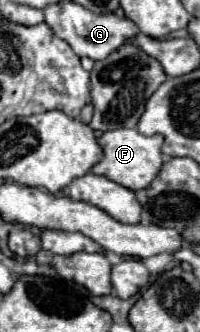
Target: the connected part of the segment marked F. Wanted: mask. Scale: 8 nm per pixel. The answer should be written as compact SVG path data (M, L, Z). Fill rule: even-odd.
M120 128L120 130L110 130L104 132L98 138L98 144L104 150L104 160L98 162L92 172L106 176L118 184L122 184L124 188L136 192L142 188L148 188L152 178L156 178L156 174L160 172L160 166L164 162L162 156L162 142L164 138L160 138L160 134L154 136L144 136L138 130L130 130L130 128Z

